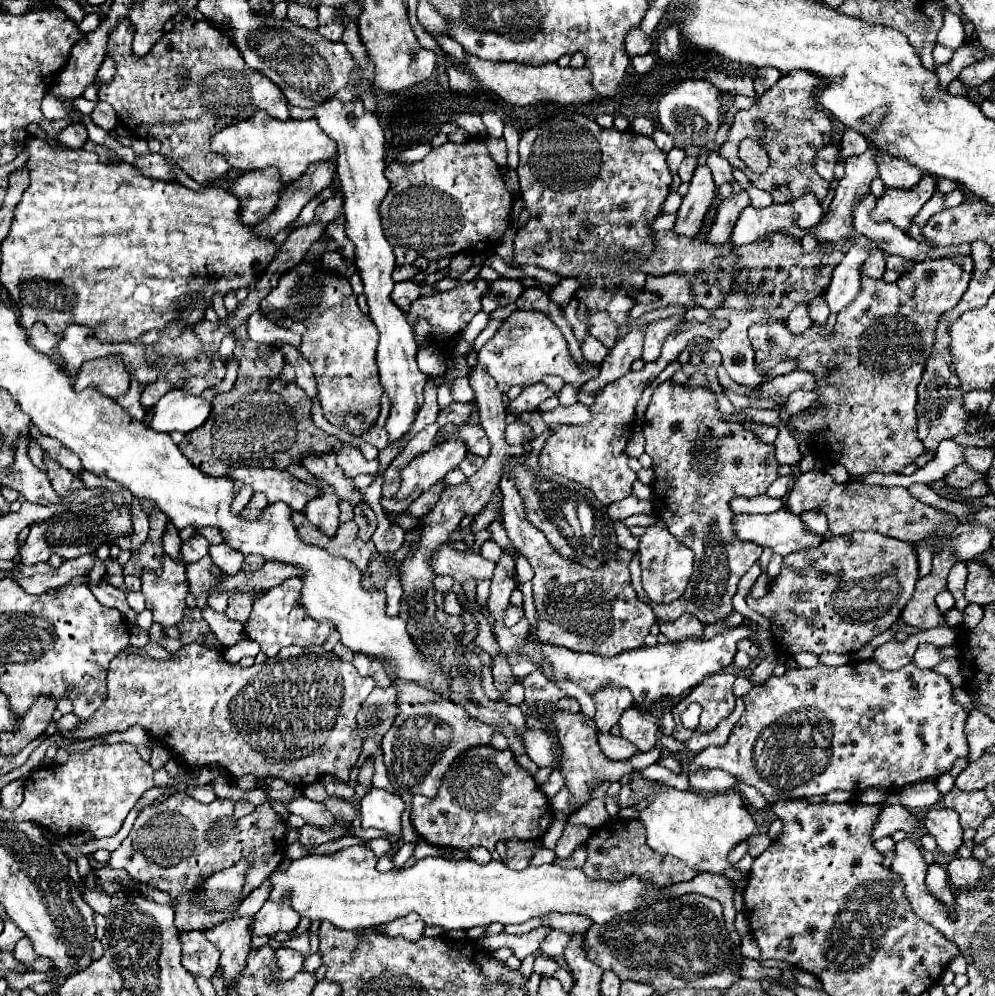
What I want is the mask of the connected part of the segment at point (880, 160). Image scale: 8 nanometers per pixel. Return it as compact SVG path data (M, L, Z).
M886 149L876 151L874 163L878 167L878 177L884 181L884 185L894 189L914 187L920 181L920 175L924 175L924 171L916 171L916 167L908 167L908 163L896 159Z

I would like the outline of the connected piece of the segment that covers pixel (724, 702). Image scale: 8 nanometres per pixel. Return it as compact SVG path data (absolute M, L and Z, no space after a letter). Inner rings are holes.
M716 673L704 679L698 687L694 687L674 709L674 721L676 721L676 731L674 737L682 743L686 743L694 733L708 733L712 731L722 719L726 719L734 711L734 695L732 695L732 685L736 681L736 675L732 673ZM690 703L698 703L702 707L700 723L696 729L686 729L680 723L680 715L688 709Z

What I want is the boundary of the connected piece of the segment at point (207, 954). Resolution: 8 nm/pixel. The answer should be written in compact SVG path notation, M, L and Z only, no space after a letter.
M188 931L182 935L182 965L188 973L210 979L218 965L216 947L202 931Z

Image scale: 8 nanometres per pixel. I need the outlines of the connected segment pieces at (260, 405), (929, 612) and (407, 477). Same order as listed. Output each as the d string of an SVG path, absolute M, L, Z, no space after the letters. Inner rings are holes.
M246 325L234 329L242 347L234 349L238 359L238 379L228 393L214 399L210 417L196 431L184 435L178 445L200 471L208 475L224 475L232 465L260 465L270 469L286 469L298 463L304 455L318 455L320 451L336 453L342 443L338 437L320 431L310 417L310 399L296 383L280 383L276 371L280 371L284 357L280 349L254 343L248 339Z
M950 553L934 555L932 571L926 577L918 579L914 597L902 611L902 621L906 625L918 627L918 629L930 629L930 627L942 625L942 611L936 607L934 597L940 591L944 591L946 577L954 563L956 563L956 559ZM936 617L938 617L938 623L936 623Z
M440 443L418 455L404 467L402 483L394 495L394 501L406 501L416 487L428 491L434 483L444 479L448 471L458 467L466 455L468 451L464 451L464 443Z

